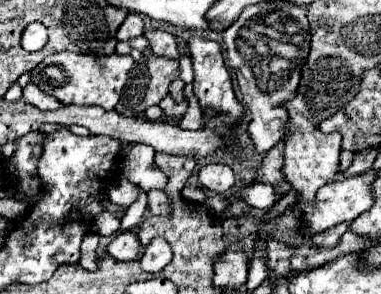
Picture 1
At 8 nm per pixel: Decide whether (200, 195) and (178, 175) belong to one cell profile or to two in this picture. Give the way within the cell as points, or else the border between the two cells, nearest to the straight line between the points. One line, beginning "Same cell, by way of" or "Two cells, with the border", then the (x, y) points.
Two cells, with the border (182, 199), (181, 190), (190, 183)

